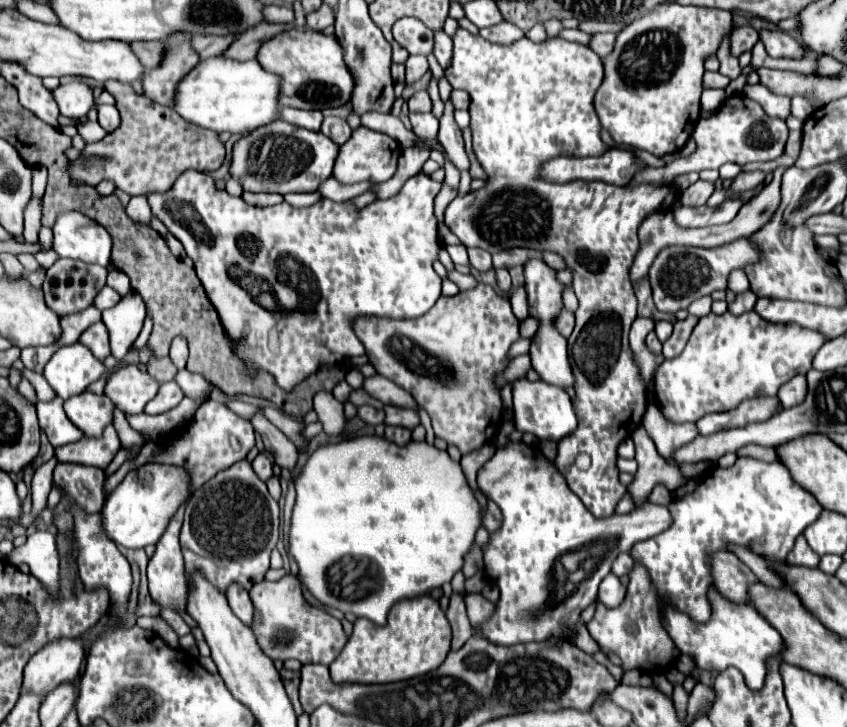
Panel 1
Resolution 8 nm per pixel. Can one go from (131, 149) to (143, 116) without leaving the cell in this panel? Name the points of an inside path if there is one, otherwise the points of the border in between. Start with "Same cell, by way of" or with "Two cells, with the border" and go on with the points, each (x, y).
Same cell, by way of (135, 132)

